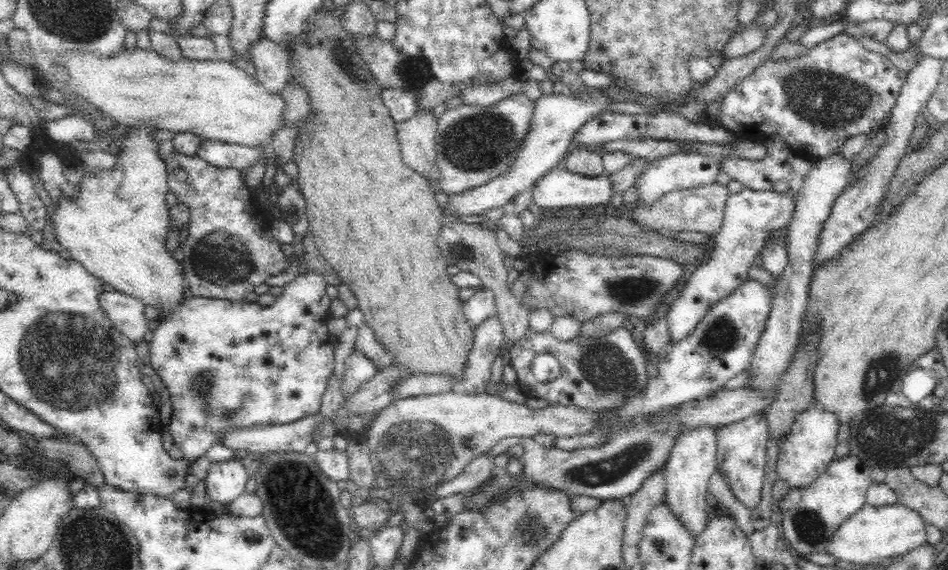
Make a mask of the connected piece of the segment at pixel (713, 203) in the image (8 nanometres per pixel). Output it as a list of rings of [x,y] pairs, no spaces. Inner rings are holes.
[[[714,182],[701,187],[682,189],[665,194],[653,205],[646,206],[642,203],[634,204],[628,209],[628,216],[640,224],[646,224],[652,230],[668,232],[703,232],[704,234],[717,234],[723,223],[725,204],[729,197],[728,187]]]

